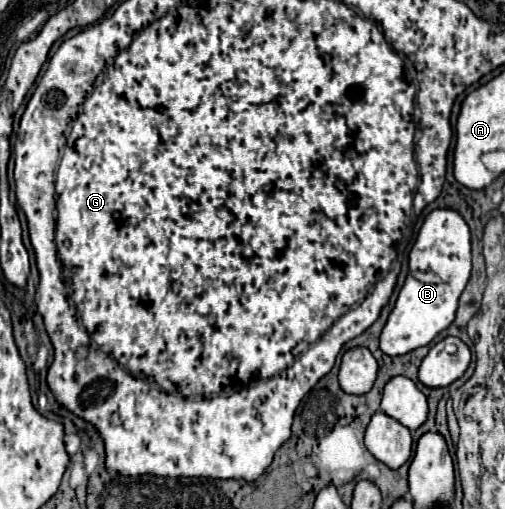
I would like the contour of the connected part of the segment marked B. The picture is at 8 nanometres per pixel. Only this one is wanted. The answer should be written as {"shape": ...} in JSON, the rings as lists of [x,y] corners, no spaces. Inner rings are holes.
{"shape":[[[433,210],[419,230],[409,256],[409,276],[381,332],[381,352],[403,356],[427,346],[455,318],[457,302],[471,276],[471,232],[455,210]]]}

